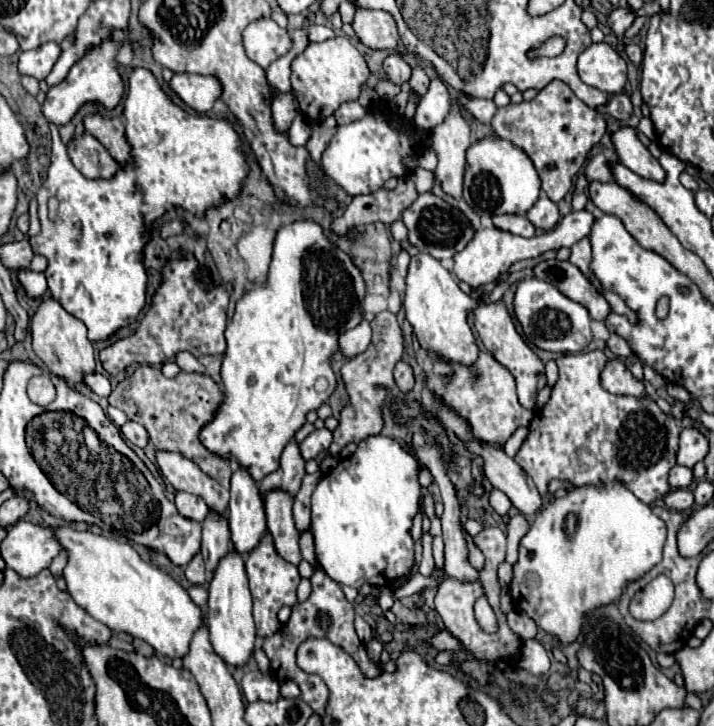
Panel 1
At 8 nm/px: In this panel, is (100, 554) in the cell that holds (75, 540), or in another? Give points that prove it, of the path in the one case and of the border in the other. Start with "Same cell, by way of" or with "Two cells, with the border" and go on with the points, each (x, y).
Same cell, by way of (78, 537)

